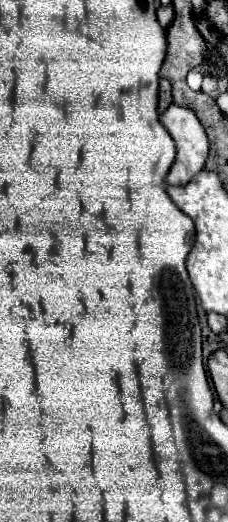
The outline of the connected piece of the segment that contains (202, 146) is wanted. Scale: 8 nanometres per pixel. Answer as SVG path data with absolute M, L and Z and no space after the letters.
M171 104L167 112L159 116L159 120L177 146L177 156L165 182L173 186L185 186L197 172L205 168L209 140L197 116L185 106Z

